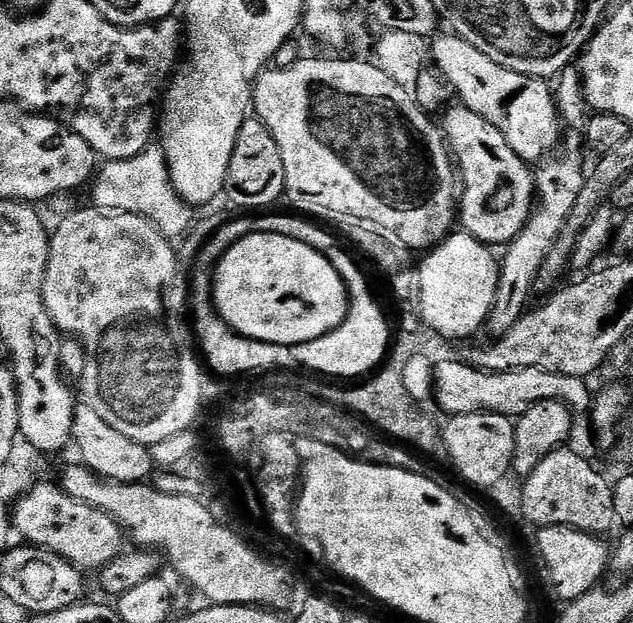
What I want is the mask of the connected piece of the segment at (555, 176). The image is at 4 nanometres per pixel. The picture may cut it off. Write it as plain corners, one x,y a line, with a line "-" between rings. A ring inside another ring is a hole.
570,66
560,73
559,78
559,88
557,86
555,90
556,109
566,128
565,135
562,137
559,151
538,167
540,170
535,174
537,205
532,209
525,229
508,245
505,260
502,259
495,302
485,323
485,332
493,340
508,334
526,313
529,306
527,302
533,290
535,291
540,268
565,227
587,175
585,147
590,117
587,99
583,94
582,73
576,67

